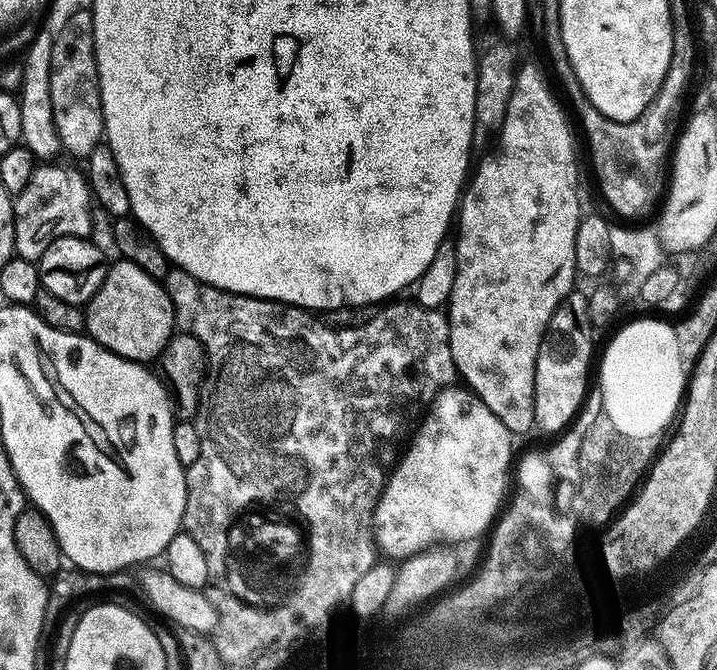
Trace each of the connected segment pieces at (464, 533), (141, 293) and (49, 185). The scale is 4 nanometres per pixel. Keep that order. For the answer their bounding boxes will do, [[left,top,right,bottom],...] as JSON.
[[372,386,514,562],[84,258,176,362],[12,162,94,262]]

